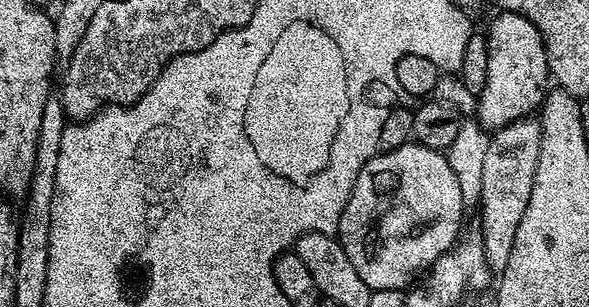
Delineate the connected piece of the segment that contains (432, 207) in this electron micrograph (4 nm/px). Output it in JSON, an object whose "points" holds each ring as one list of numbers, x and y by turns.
{"points":[[410,142,393,152,372,156,363,170,359,170,337,232,347,258,351,258,351,266,355,266,359,278,367,282,370,290,405,290,422,274,428,273,433,263,453,247,463,231,461,215,466,212,463,190,459,190,459,181,455,179,455,170,451,170,448,155]]}

